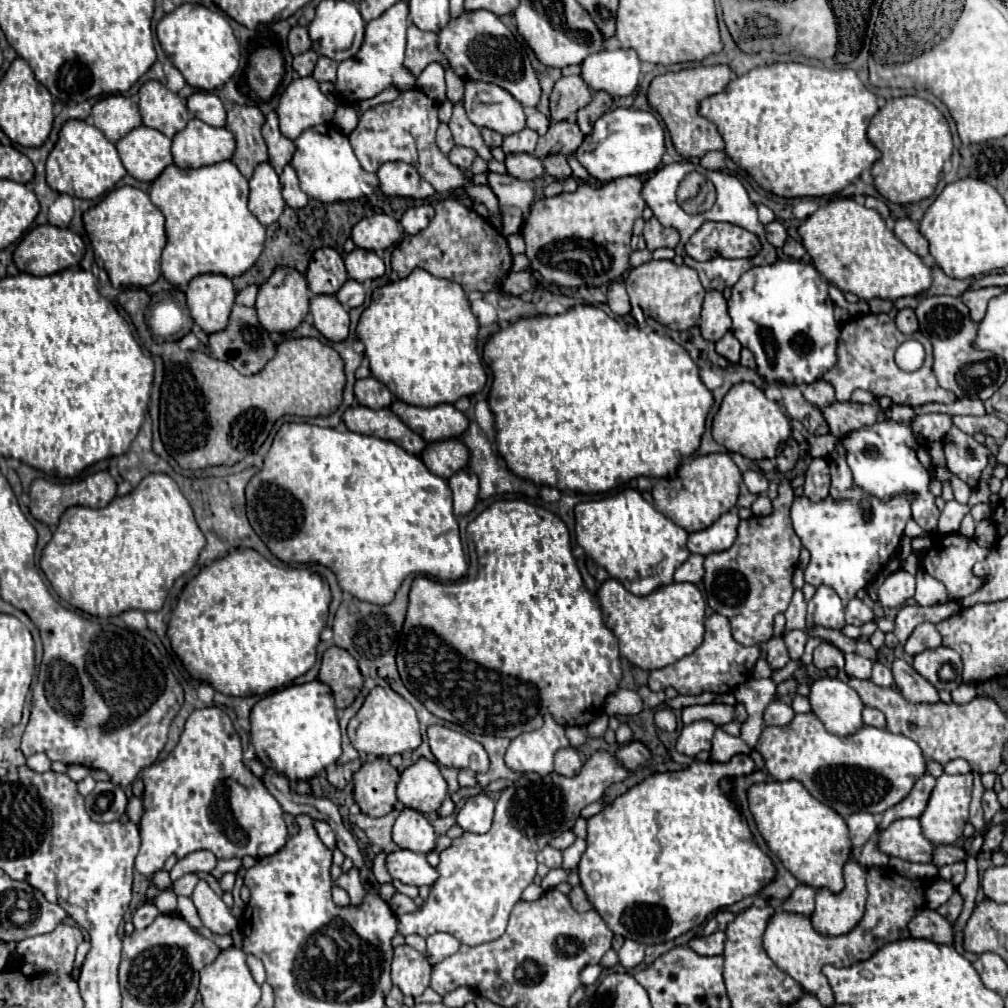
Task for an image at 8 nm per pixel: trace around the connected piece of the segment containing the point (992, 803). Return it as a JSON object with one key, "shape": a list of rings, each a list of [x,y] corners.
{"shape":[[[986,790],[986,792],[984,792],[984,796],[982,796],[982,806],[984,806],[984,820],[986,820],[986,822],[990,822],[992,816],[1002,808],[994,790]]]}

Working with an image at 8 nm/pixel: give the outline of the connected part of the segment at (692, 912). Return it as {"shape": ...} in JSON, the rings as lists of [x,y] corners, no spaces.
{"shape":[[[744,754],[734,756],[726,764],[694,760],[686,770],[648,776],[644,782],[618,796],[616,802],[606,806],[600,814],[588,818],[588,848],[580,858],[578,874],[584,892],[592,898],[598,914],[614,934],[642,940],[644,944],[674,940],[702,924],[712,912],[758,894],[776,878],[770,856],[754,844],[746,818],[718,786],[726,772],[752,770],[754,762]]]}

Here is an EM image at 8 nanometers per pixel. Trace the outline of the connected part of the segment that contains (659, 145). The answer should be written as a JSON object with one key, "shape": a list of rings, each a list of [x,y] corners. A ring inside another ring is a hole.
{"shape":[[[616,108],[606,112],[600,122],[596,122],[592,134],[580,144],[576,158],[598,182],[610,182],[624,176],[644,176],[656,172],[662,164],[664,128],[652,112],[642,112],[634,108]]]}

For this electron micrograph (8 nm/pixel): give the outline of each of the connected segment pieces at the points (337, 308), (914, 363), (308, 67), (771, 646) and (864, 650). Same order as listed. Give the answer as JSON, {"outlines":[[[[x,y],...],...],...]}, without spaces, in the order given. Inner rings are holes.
{"outlines":[[[[314,296],[310,300],[310,314],[314,316],[314,326],[330,342],[344,342],[348,338],[350,318],[344,306],[334,296]]],[[[906,340],[896,350],[896,364],[900,370],[918,370],[924,364],[924,348],[918,340]]],[[[308,50],[308,52],[304,52],[304,54],[294,56],[292,66],[294,66],[294,70],[296,70],[300,76],[310,76],[310,74],[314,72],[316,62],[318,62],[318,54],[316,54],[314,50]]],[[[772,638],[768,644],[766,644],[766,654],[768,654],[768,664],[772,670],[780,670],[788,664],[790,656],[788,656],[788,648],[784,644],[782,638]]],[[[856,640],[856,650],[854,652],[860,652],[860,654],[864,654],[868,660],[872,660],[872,662],[876,662],[878,660],[878,650],[866,640],[866,642],[862,642],[862,640]]]]}

